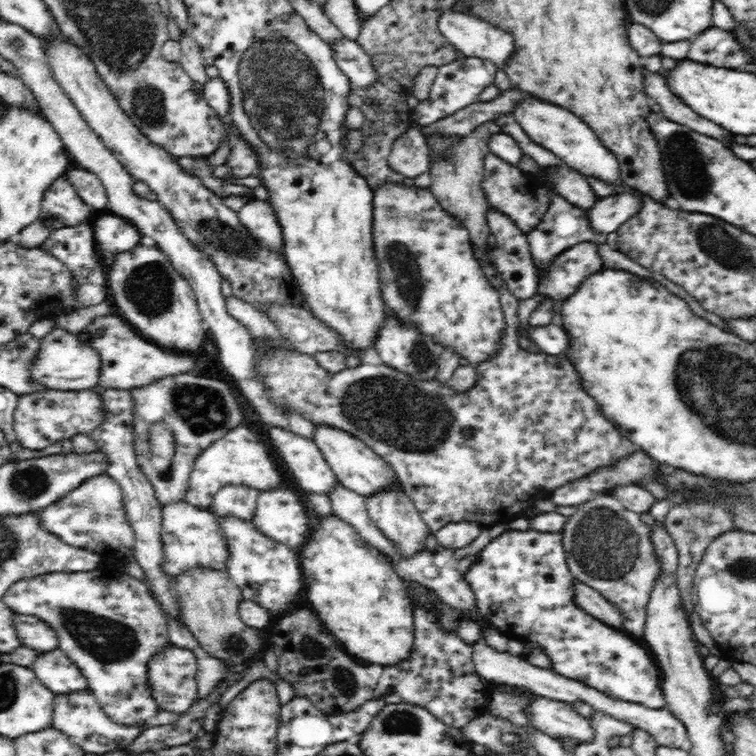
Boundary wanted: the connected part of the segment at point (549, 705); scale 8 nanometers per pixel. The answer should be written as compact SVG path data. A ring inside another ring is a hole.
M537 697L528 708L528 713L540 732L555 739L572 738L586 745L595 738L592 722L580 716L570 703Z

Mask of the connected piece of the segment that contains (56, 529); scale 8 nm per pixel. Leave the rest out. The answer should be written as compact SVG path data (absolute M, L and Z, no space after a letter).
M106 474L85 480L62 499L39 512L42 527L54 532L66 544L88 549L101 557L113 555L132 559L135 531L123 505L123 489Z

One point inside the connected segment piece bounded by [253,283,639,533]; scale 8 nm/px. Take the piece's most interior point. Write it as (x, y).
(534, 429)

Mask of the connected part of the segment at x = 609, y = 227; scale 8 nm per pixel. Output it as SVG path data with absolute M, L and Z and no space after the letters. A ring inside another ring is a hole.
M626 190L623 194L600 199L594 207L587 210L589 225L594 232L608 235L621 224L640 212L644 194L635 190Z

